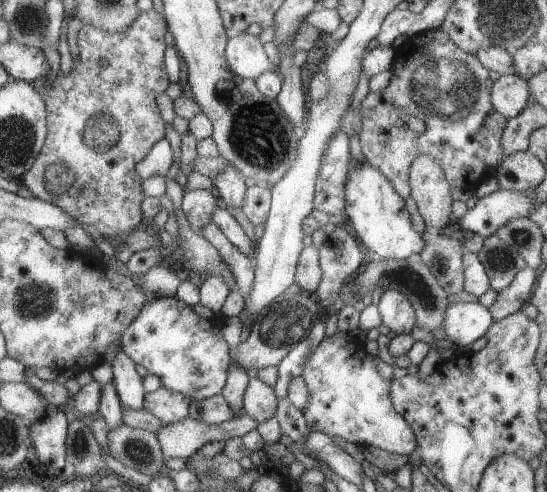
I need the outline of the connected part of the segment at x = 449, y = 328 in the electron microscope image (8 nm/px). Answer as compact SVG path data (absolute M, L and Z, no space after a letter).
M478 301L456 302L445 309L441 328L451 346L470 346L484 336L487 327L493 323L491 313Z

